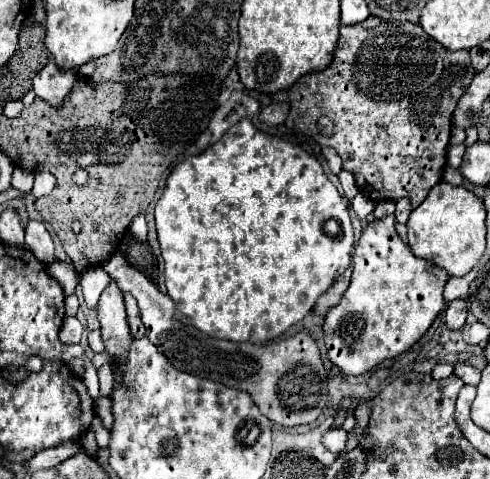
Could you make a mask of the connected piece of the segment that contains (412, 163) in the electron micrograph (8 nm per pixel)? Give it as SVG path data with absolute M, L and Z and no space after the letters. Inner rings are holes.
M369 17L357 25L341 25L333 63L325 71L303 75L289 89L291 111L285 125L311 137L321 147L333 147L343 159L343 169L355 175L357 187L365 197L373 201L407 197L415 209L429 189L441 181L451 137L451 113L473 75L467 51L447 51L417 23L387 23L379 17ZM323 115L335 123L331 137L317 133L317 119Z

